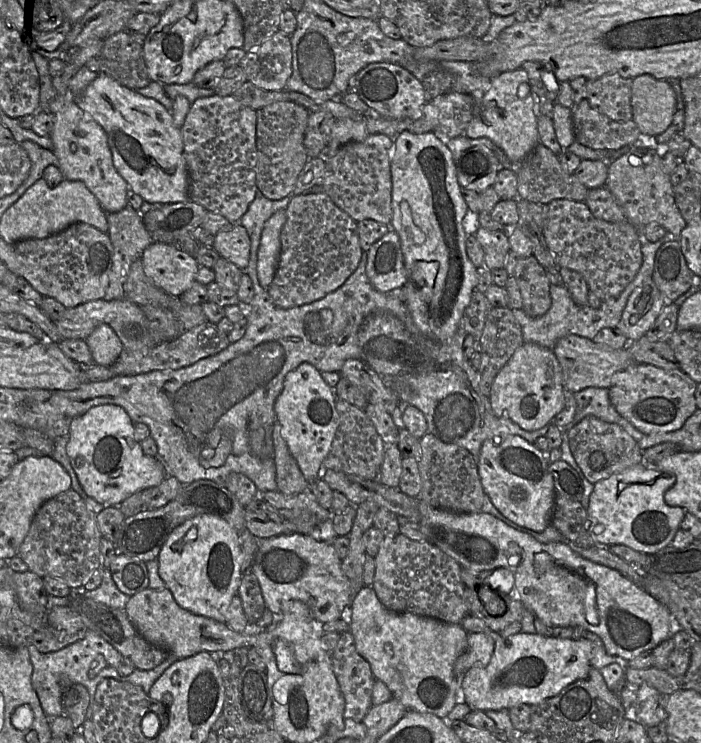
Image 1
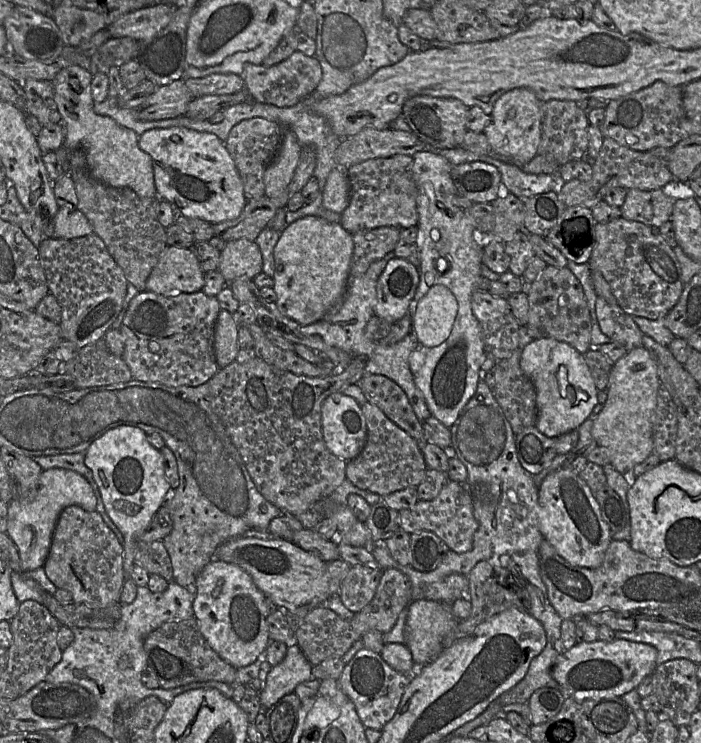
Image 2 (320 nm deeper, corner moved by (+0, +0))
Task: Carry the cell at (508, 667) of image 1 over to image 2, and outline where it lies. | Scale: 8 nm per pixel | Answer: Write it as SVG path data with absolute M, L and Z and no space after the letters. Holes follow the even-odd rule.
M624 639L580 642L559 656L552 669L552 676L561 689L577 701L622 697L636 689L646 676L654 673L657 653L657 649L649 644Z

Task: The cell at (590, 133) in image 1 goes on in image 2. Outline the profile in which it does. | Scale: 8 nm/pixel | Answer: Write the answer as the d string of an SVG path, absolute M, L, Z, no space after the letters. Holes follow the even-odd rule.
M604 137L596 159L592 161L592 176L589 180L571 180L559 183L556 189L558 198L568 206L583 206L591 209L604 200L606 193L616 187L639 190L662 189L672 182L674 176L664 161L653 156L649 151L636 151L620 145L609 137Z

